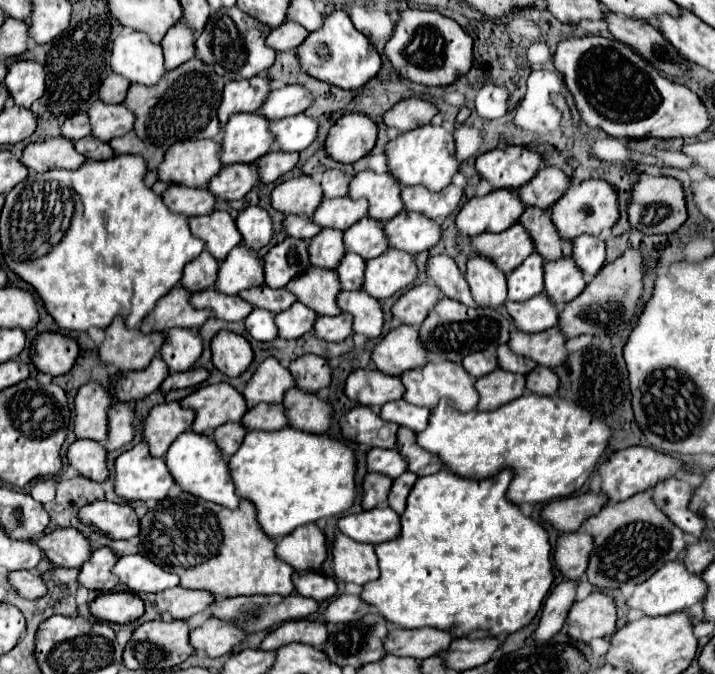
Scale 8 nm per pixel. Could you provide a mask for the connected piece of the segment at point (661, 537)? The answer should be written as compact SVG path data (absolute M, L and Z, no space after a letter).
M639 492L629 500L617 504L605 504L597 516L591 516L581 526L593 536L593 552L589 554L587 578L601 590L619 588L627 580L641 584L653 576L665 562L677 560L685 550L683 530L675 528L659 508L655 508L649 492Z

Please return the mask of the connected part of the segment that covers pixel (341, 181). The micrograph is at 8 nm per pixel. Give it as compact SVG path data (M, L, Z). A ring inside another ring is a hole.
M325 170L321 178L321 188L325 198L339 198L347 196L347 184L349 178L341 170Z

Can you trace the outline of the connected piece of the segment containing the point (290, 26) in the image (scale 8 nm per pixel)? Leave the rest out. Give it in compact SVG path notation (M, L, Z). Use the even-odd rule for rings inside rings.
M283 22L279 28L271 30L265 38L265 44L273 50L295 50L299 42L303 42L307 36L307 30L301 24L295 22Z

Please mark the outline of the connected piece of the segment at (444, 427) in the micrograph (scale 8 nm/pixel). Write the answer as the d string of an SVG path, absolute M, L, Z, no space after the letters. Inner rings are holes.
M535 394L521 396L505 406L499 406L491 412L455 412L447 400L439 400L437 408L431 410L429 424L423 432L417 432L417 444L427 452L439 456L439 460L457 476L469 480L485 480L497 476L501 470L509 468L513 472L513 480L507 490L507 500L513 504L543 504L555 498L565 498L577 492L589 474L593 472L595 464L599 462L603 450L607 448L611 434L605 422L595 416L589 416L587 410L579 408L577 404L563 400L563 398L543 398Z

